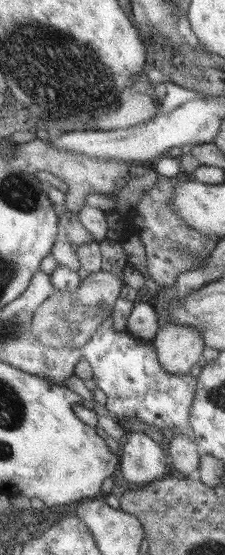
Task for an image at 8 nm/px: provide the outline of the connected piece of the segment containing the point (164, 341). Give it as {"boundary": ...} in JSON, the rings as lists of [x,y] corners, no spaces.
{"boundary":[[[173,324],[158,328],[152,344],[160,366],[171,375],[195,372],[205,348],[197,328]]]}

